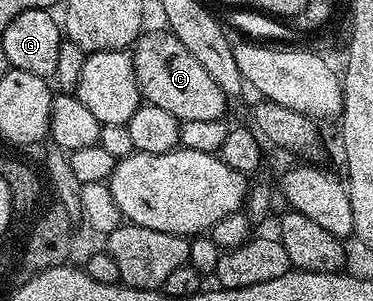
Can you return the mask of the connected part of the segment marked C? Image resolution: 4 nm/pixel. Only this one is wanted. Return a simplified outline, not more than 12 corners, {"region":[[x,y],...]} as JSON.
{"region":[[170,30],[144,31],[139,95],[181,122],[228,114],[228,96]]}

